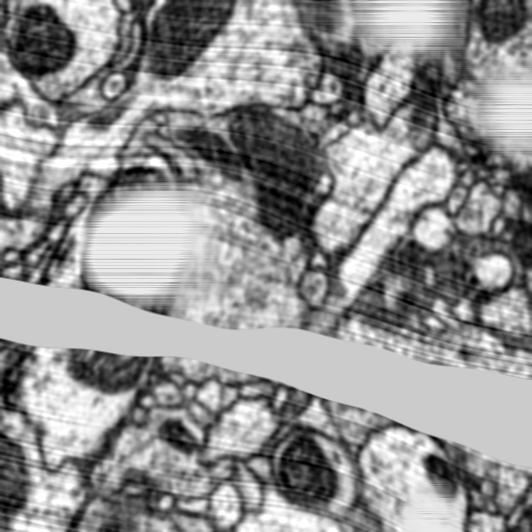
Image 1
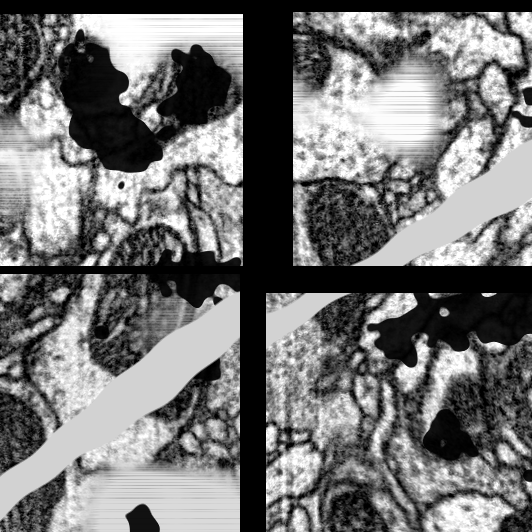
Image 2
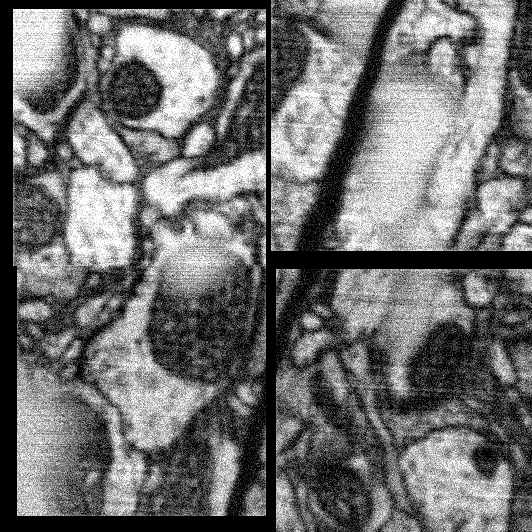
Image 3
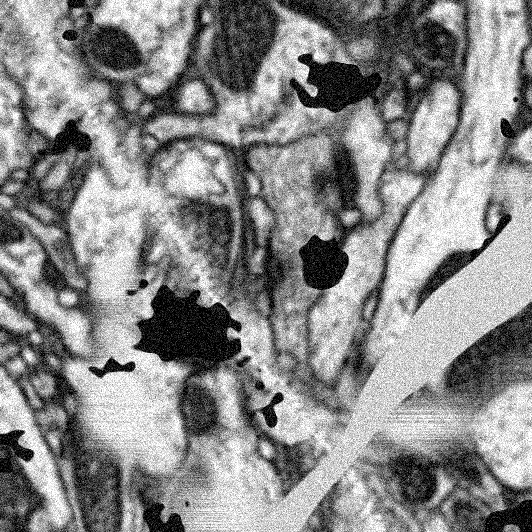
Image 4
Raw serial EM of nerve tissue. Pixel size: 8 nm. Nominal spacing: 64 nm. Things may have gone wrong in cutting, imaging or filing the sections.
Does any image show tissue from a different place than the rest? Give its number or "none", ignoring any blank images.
none

